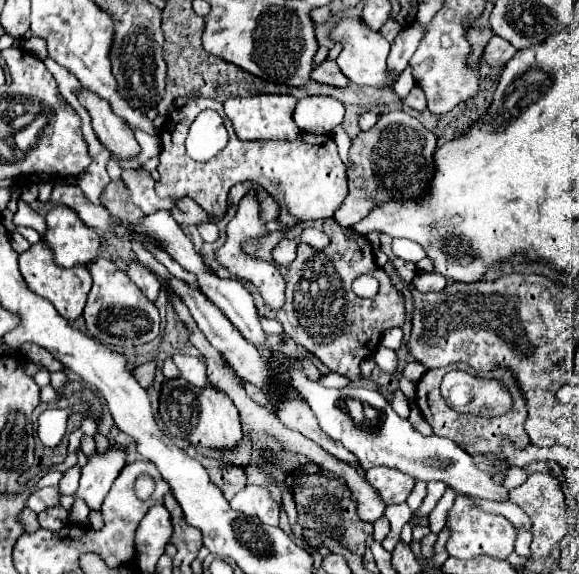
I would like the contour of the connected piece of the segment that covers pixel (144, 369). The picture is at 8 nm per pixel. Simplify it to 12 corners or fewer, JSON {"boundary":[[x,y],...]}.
{"boundary":[[155,362],[139,364],[133,376],[143,388],[155,380]]}

